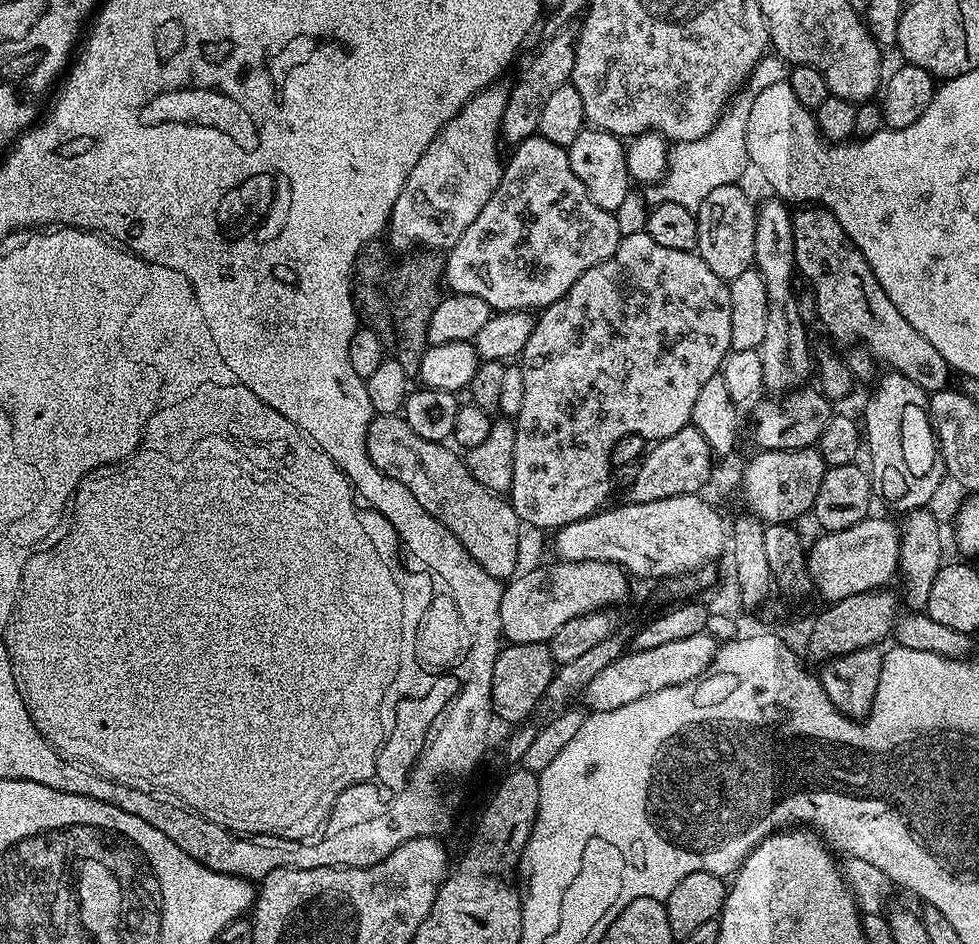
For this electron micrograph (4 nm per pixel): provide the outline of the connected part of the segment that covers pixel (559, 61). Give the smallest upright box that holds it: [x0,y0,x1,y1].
[500,26,577,145]

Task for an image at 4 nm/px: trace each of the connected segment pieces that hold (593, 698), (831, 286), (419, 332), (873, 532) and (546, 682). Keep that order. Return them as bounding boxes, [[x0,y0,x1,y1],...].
[[582,632,718,712],[792,206,949,394],[352,242,444,378],[807,518,901,602],[492,643,558,726]]

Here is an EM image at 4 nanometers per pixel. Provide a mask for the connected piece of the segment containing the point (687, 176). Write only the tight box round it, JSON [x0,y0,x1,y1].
[658,54,786,210]

